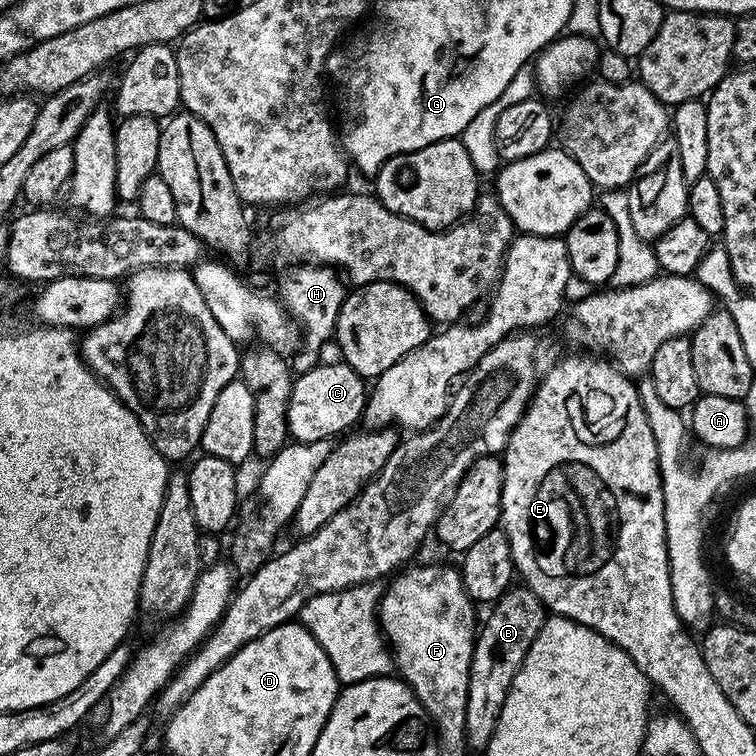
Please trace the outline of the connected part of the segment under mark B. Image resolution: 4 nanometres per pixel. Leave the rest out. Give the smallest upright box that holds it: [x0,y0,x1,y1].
[466,586,546,754]

